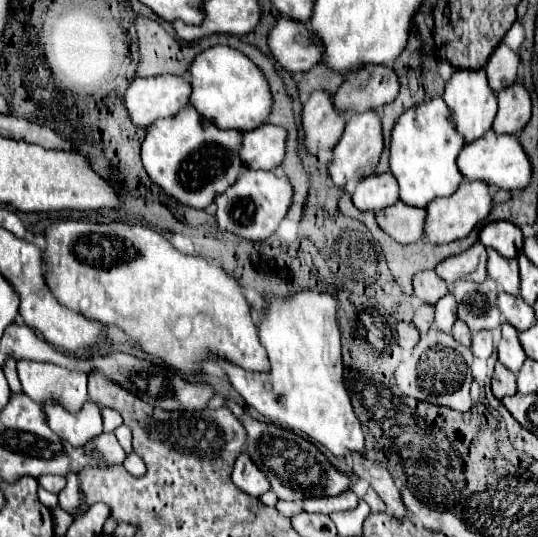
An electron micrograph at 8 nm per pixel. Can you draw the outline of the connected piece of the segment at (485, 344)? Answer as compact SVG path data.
M482 330L482 332L476 332L472 334L472 354L476 358L490 358L490 354L494 352L494 342L492 342L492 332L488 330Z

